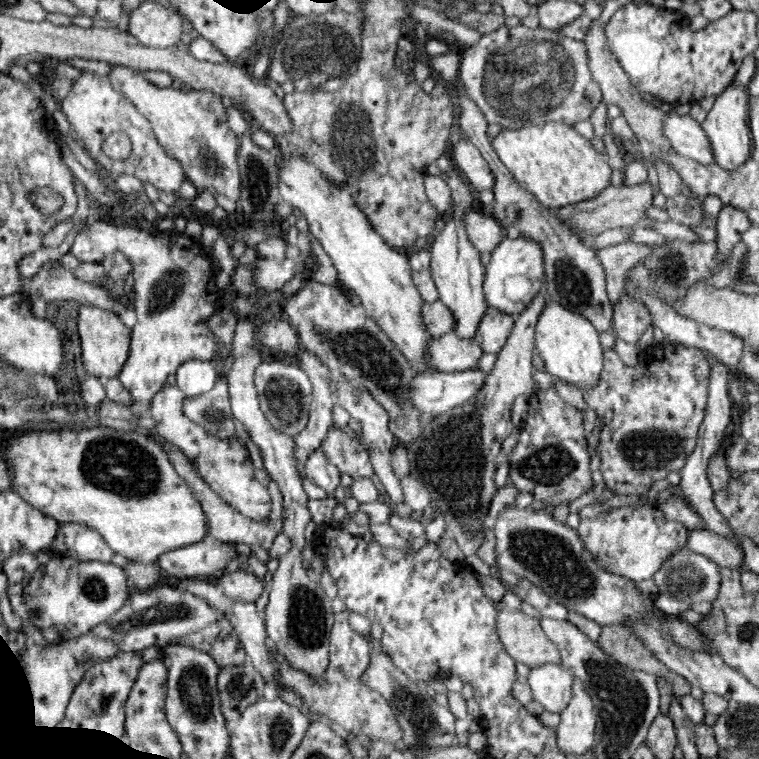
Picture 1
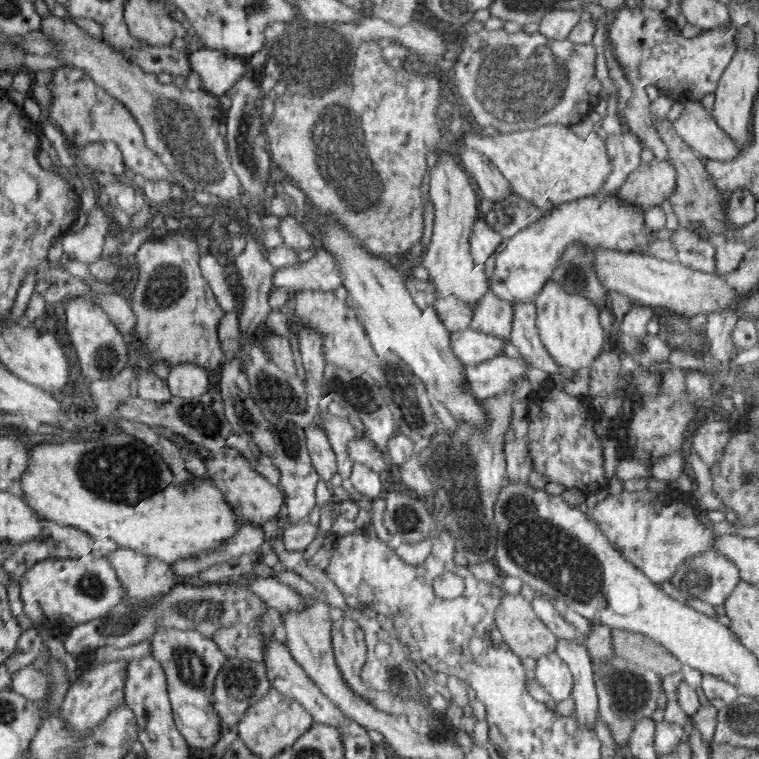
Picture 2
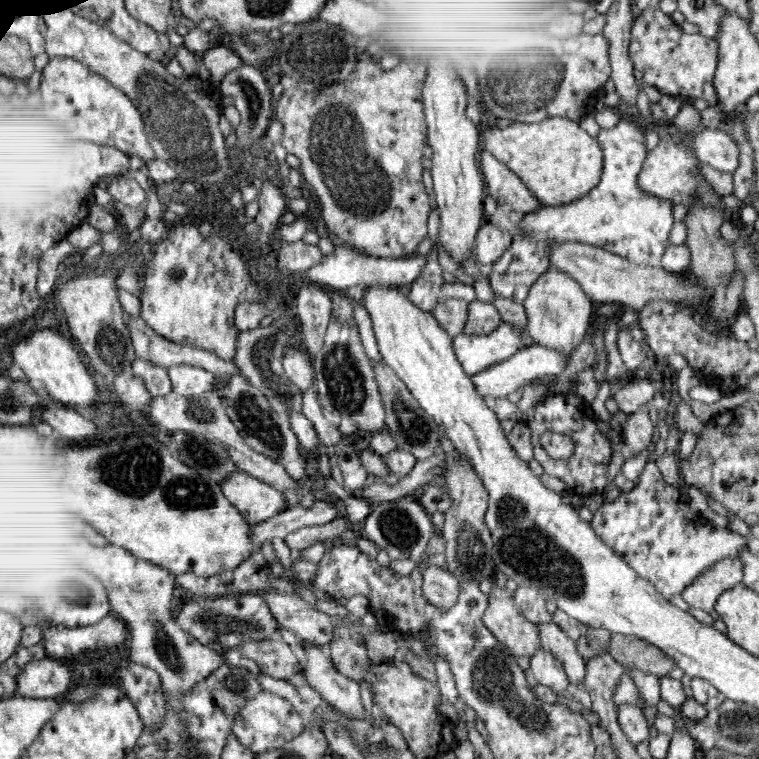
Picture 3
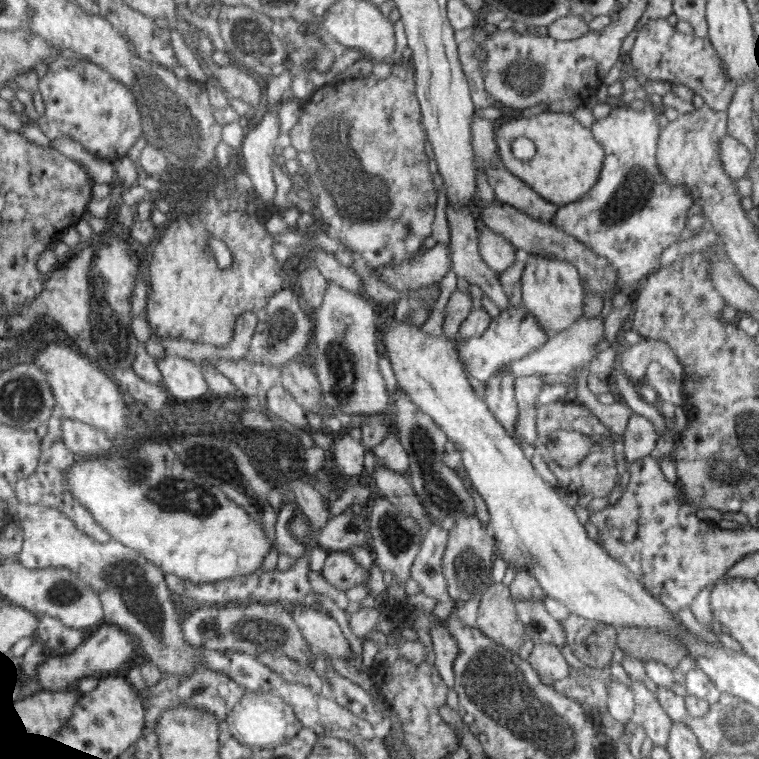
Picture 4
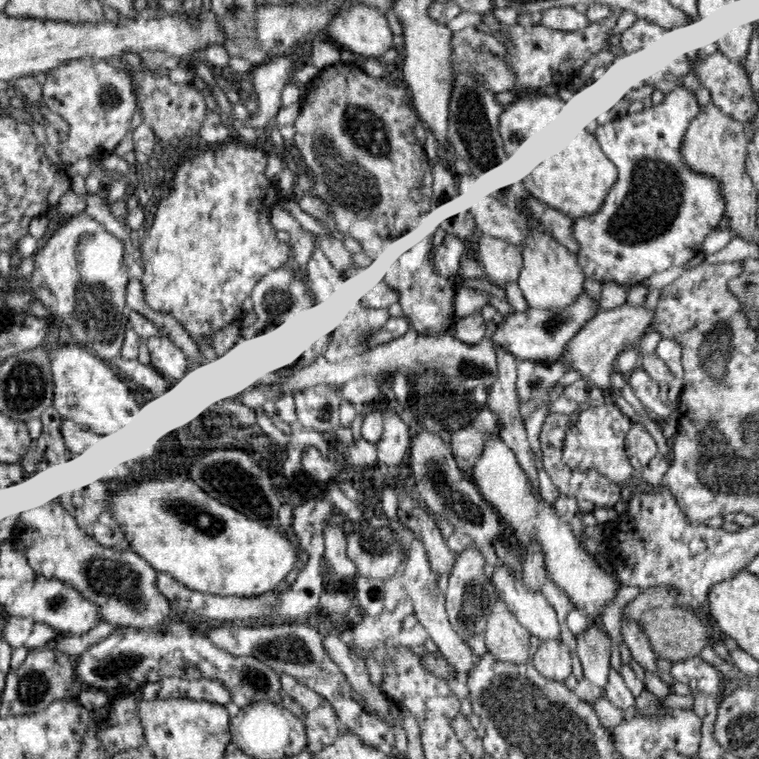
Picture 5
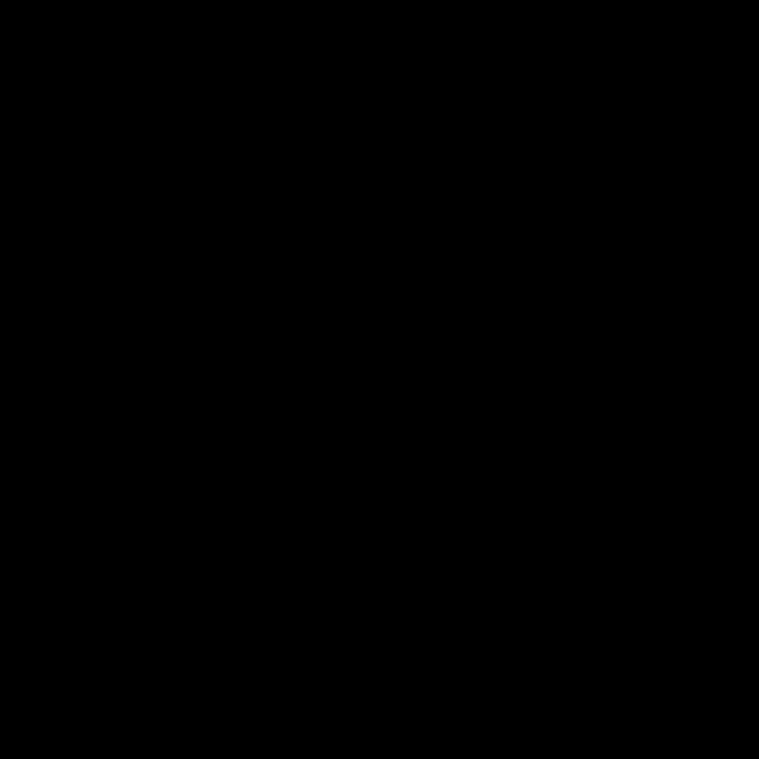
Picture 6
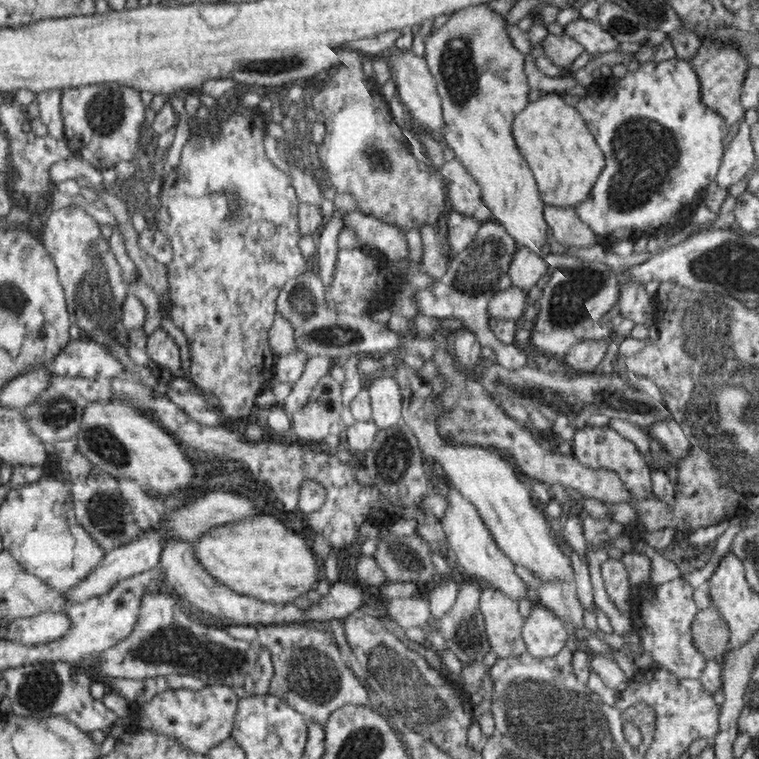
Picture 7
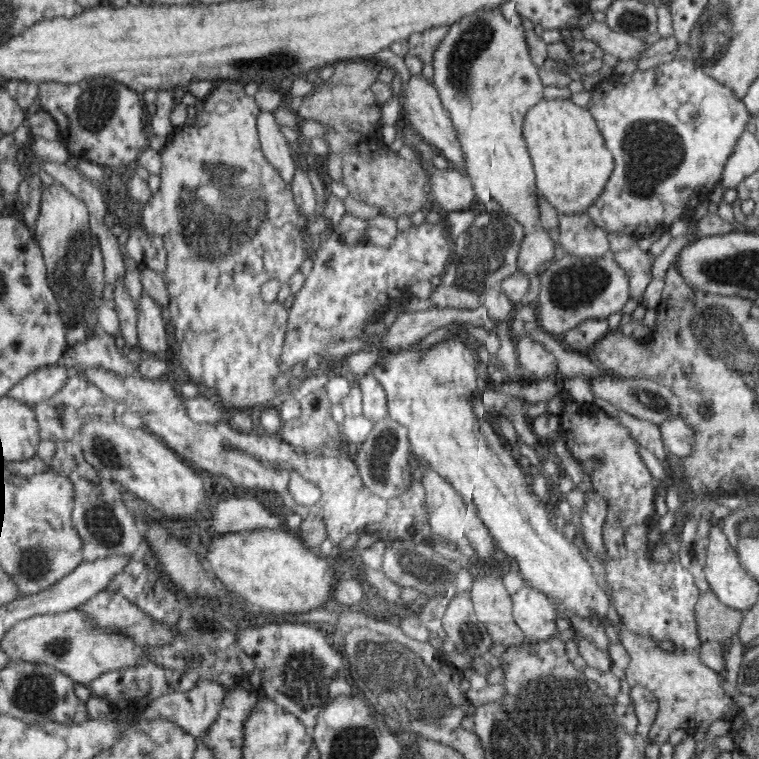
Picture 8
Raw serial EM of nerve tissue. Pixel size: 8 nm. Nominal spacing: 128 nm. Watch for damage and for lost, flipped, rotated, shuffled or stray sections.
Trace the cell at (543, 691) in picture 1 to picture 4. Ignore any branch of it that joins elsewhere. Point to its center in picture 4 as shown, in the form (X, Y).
(548, 660)

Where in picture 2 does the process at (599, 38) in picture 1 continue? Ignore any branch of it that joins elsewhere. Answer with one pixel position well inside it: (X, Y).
(697, 203)

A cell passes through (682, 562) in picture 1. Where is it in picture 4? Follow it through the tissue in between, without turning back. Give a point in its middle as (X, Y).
(748, 568)

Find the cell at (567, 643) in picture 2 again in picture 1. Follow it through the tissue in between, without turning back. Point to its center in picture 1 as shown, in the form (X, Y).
(576, 729)

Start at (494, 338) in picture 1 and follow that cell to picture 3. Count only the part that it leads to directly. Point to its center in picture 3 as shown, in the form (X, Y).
(484, 318)

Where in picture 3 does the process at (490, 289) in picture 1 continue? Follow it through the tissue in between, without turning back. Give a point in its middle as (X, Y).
(618, 216)

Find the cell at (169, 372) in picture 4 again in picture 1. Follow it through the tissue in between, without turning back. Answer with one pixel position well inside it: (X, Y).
(195, 378)

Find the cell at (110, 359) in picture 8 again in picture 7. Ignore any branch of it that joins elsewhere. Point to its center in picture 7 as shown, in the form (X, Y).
(84, 358)

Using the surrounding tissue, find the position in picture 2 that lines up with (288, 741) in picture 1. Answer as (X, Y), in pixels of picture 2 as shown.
(293, 737)

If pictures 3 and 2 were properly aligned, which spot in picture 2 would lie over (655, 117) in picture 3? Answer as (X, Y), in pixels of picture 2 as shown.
(660, 113)

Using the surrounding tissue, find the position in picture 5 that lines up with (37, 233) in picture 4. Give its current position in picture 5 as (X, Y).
(29, 221)

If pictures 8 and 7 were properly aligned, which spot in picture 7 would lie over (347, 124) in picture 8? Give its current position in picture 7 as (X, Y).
(354, 123)

